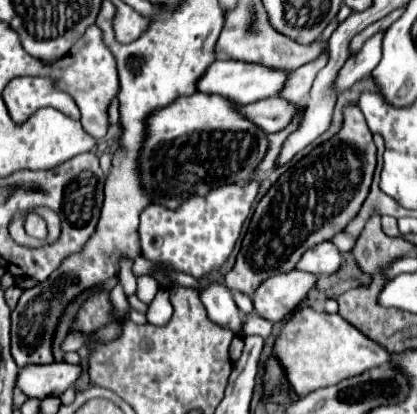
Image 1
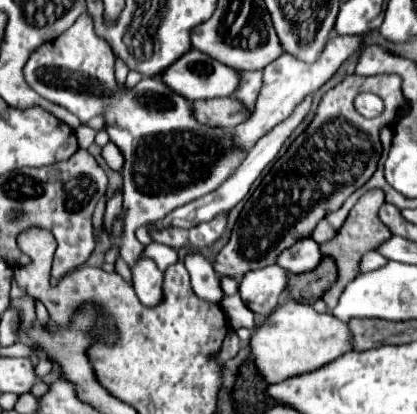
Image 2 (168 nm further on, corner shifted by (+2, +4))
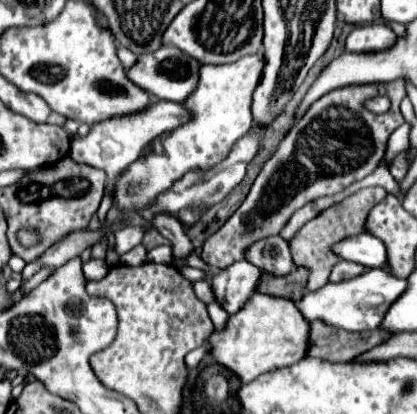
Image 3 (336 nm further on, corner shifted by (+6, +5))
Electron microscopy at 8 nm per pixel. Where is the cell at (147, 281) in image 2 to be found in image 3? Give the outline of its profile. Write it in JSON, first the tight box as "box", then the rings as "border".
{"box":[119,245,147,265],"border":[[[137,245],[137,247],[133,247],[131,251],[123,253],[123,255],[119,257],[119,261],[125,263],[125,265],[141,265],[141,263],[147,261],[147,251],[145,251],[143,245]]]}

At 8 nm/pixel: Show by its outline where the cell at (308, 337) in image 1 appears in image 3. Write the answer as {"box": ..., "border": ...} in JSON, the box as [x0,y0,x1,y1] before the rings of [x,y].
{"box":[207,293,309,383],"border":[[[253,293],[243,309],[227,319],[225,329],[213,329],[207,345],[209,355],[219,365],[233,371],[241,379],[241,383],[249,383],[261,373],[301,361],[307,353],[307,333],[309,323],[301,317],[301,313],[297,313],[293,301]]]}

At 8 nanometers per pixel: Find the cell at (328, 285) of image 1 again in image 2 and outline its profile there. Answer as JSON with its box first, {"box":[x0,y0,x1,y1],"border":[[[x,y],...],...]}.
{"box":[289,256,337,304],"border":[[[327,256],[321,260],[321,266],[317,266],[317,270],[291,276],[289,292],[295,300],[313,304],[335,282],[337,282],[337,264],[333,262],[333,258]]]}

